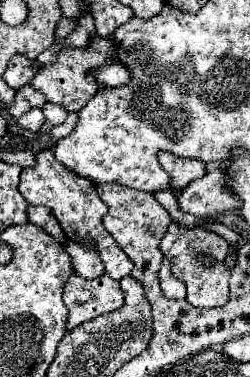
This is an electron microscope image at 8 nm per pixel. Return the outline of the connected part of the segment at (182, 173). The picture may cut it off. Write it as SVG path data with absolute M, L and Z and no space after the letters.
M158 152L158 160L160 160L160 166L170 176L172 190L178 190L178 192L186 188L192 180L202 178L206 174L206 164L196 158L180 158L172 152Z

